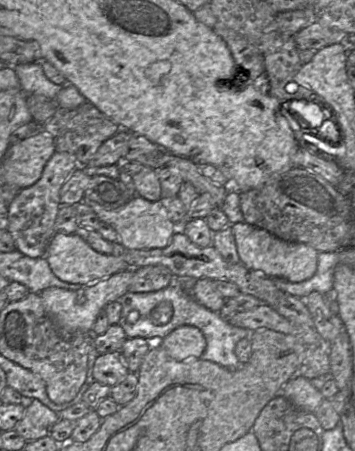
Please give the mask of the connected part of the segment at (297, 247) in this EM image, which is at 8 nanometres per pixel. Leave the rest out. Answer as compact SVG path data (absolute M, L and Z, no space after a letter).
M238 222L231 225L240 261L247 268L259 271L267 277L280 277L290 282L311 278L317 270L318 251L305 243L289 242L265 229Z

